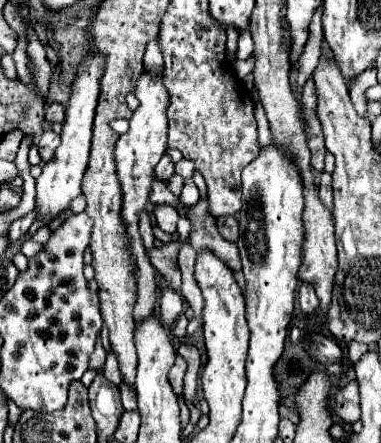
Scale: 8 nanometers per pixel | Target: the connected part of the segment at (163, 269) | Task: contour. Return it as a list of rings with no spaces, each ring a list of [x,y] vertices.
[[[175,241],[175,243],[169,243],[167,247],[147,249],[147,257],[149,257],[151,265],[171,283],[171,287],[175,291],[179,291],[179,287],[181,287],[181,271],[175,265],[177,263],[177,251],[179,251],[179,247],[181,247],[181,243]]]

